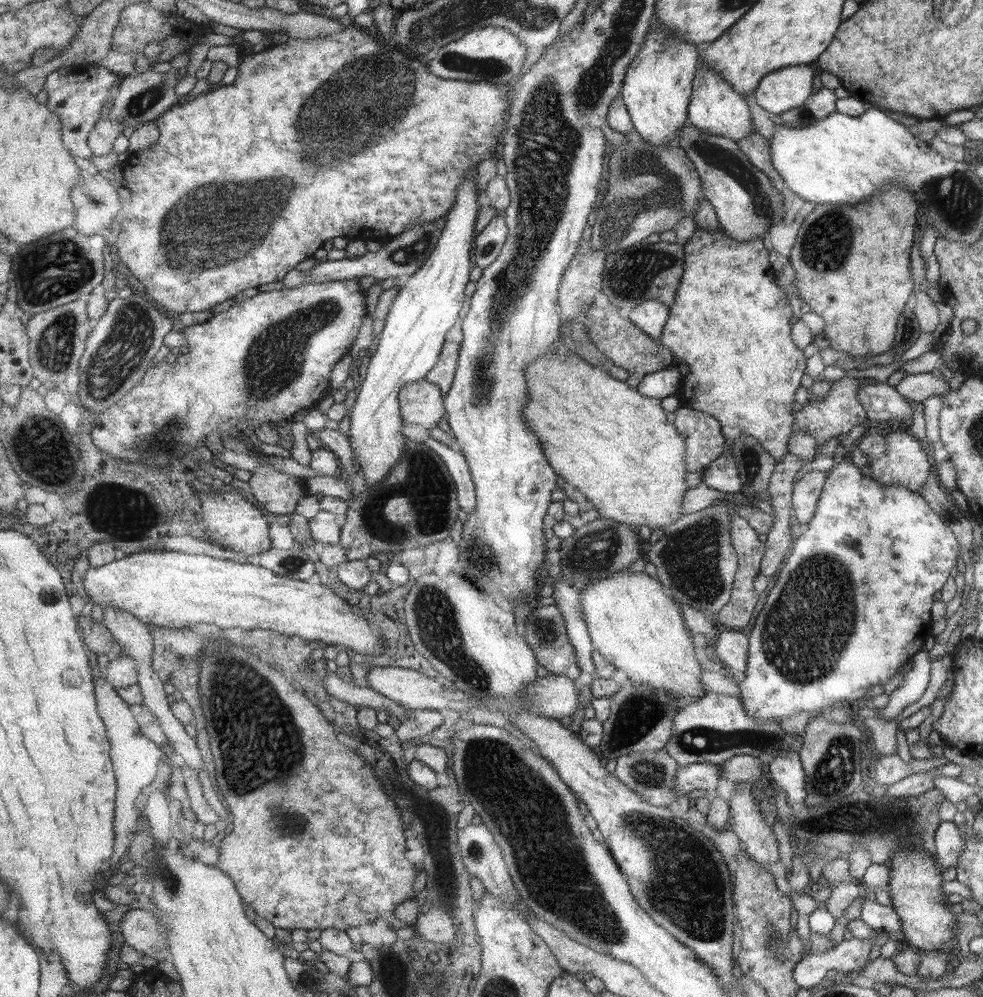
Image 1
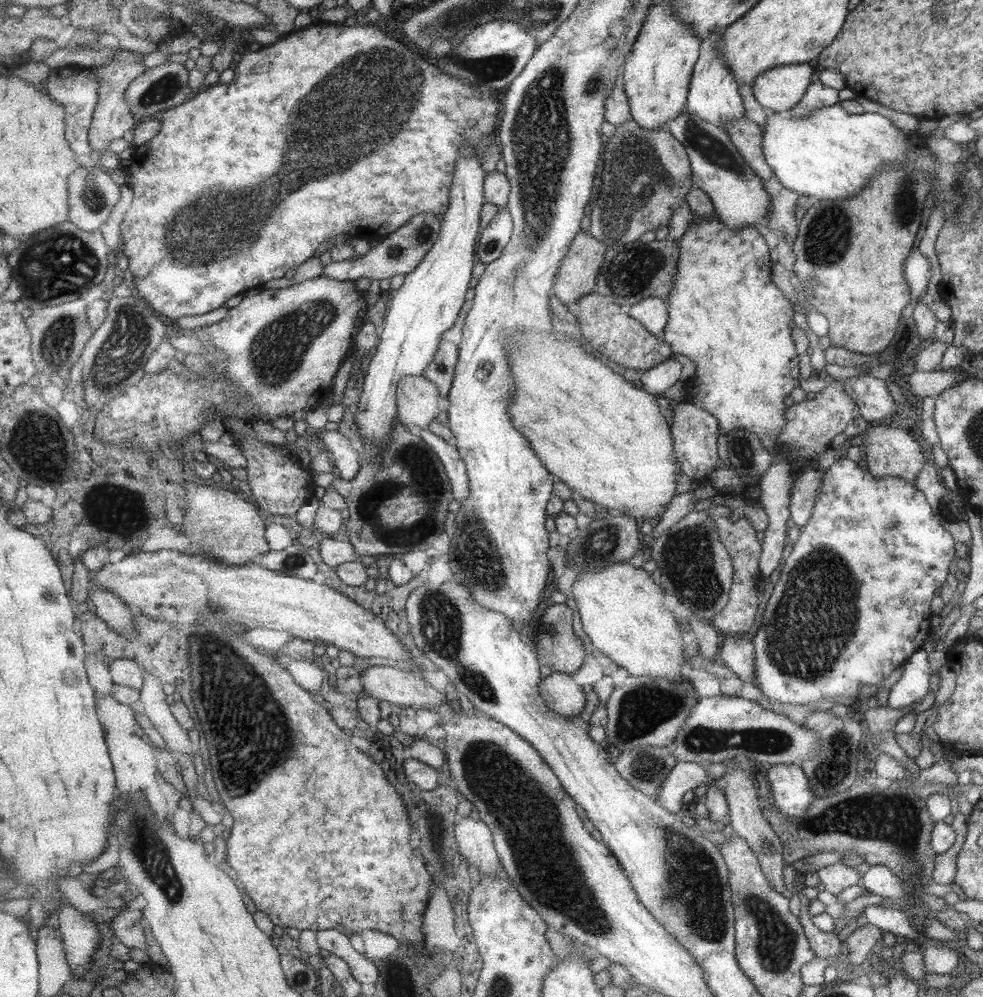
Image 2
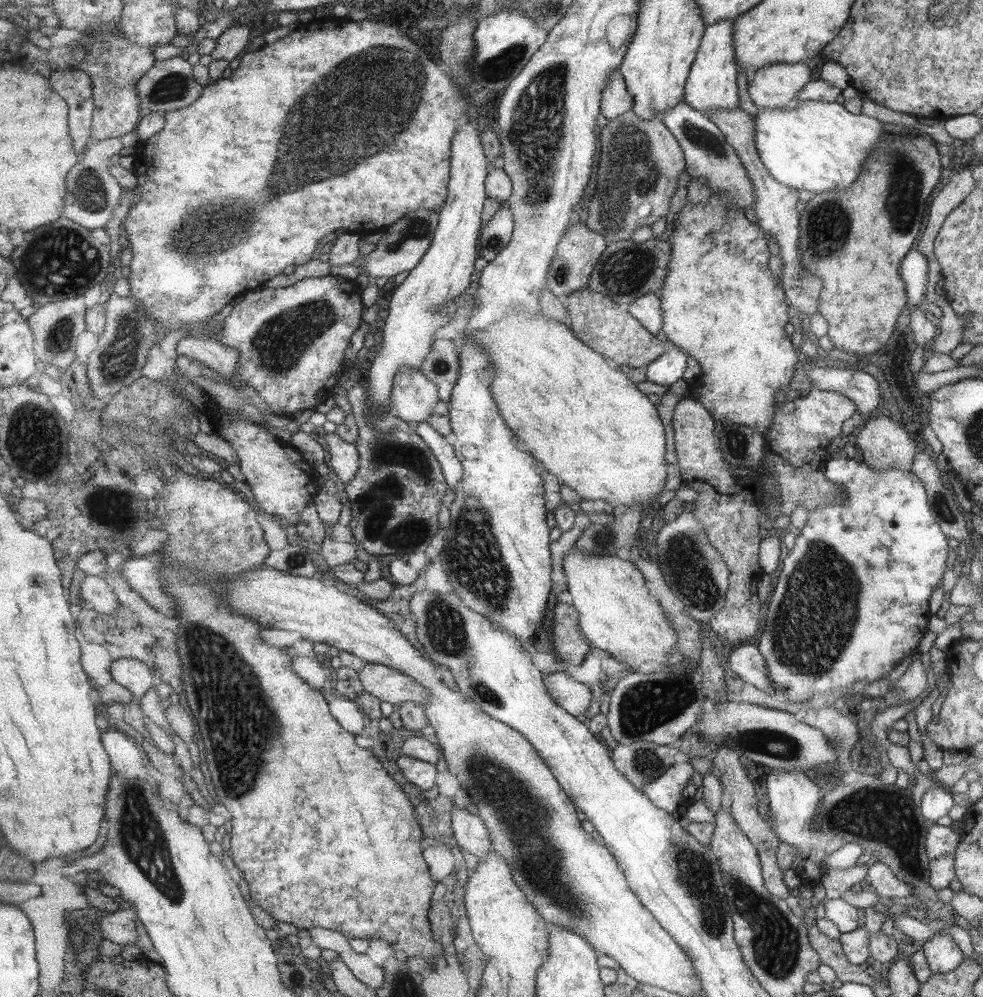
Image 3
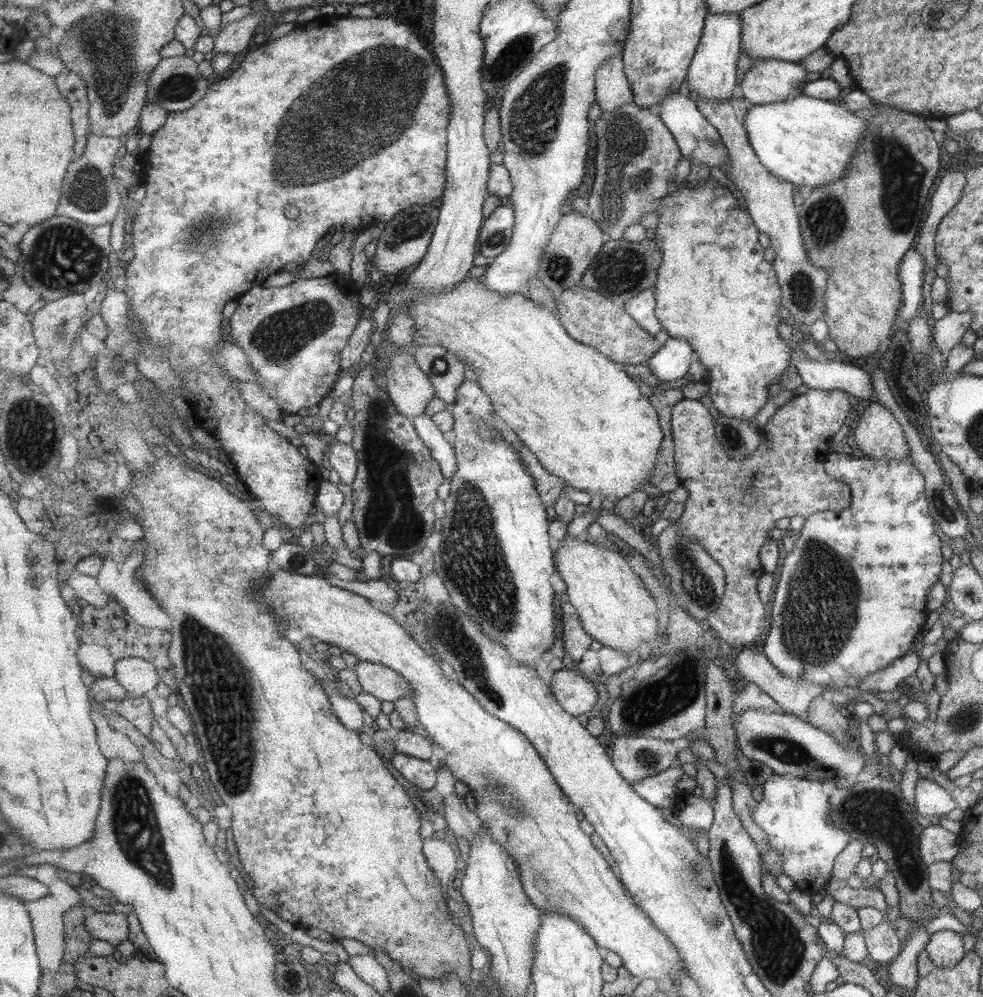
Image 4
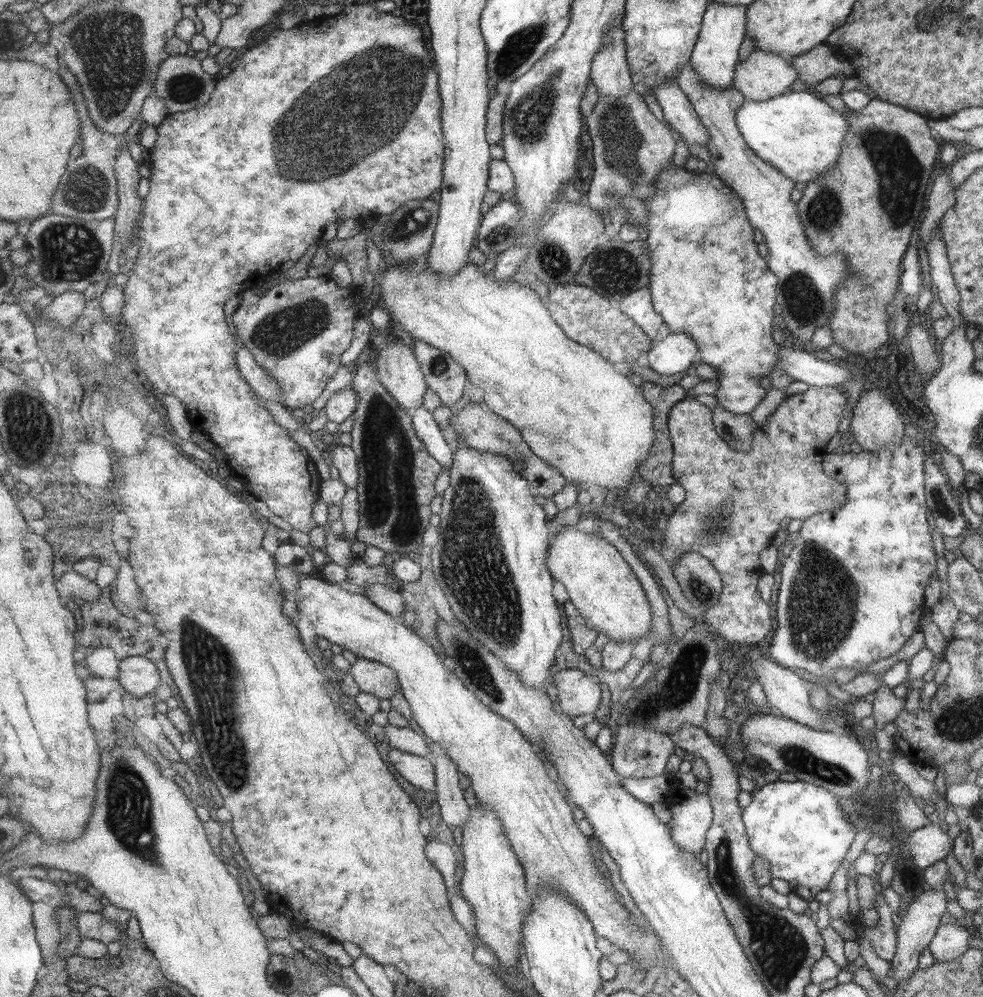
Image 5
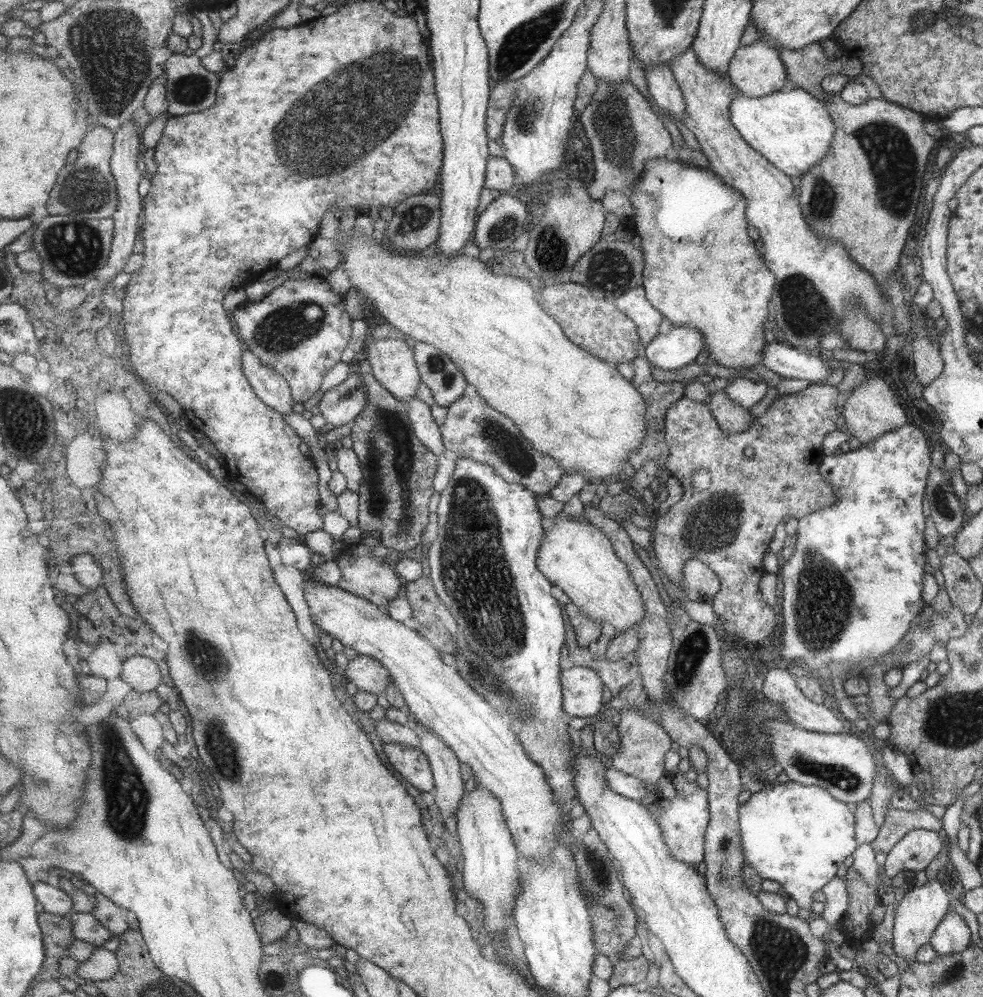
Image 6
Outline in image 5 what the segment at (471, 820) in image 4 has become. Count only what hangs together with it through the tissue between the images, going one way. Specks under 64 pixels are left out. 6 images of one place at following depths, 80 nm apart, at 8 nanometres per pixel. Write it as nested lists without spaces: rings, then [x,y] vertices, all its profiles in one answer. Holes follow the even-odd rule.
[[[433,751],[432,754],[436,757],[436,790],[442,818],[451,829],[461,829],[469,821],[469,807],[464,801],[464,792],[458,786],[457,767],[446,753],[439,755]]]

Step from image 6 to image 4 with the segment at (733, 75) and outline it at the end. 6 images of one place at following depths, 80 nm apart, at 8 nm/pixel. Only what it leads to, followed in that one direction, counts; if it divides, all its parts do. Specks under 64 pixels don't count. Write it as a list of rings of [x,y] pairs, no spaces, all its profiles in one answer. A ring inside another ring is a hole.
[[[779,59],[756,60],[739,83],[739,94],[750,105],[786,100],[797,84],[803,84],[803,69]]]

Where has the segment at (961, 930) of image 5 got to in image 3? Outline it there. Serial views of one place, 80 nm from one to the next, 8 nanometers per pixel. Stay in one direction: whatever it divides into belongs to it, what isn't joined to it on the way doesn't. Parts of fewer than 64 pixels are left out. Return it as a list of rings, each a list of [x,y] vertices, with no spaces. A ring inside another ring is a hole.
[[[933,935],[923,943],[922,953],[932,974],[951,972],[965,958],[947,935]]]

